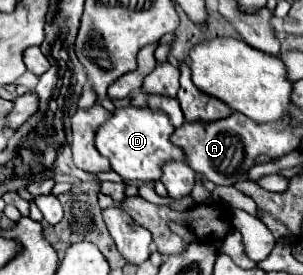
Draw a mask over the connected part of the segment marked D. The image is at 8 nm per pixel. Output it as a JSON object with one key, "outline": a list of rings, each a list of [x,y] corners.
{"outline":[[[123,107],[117,109],[113,117],[99,127],[95,135],[95,147],[111,161],[113,171],[119,173],[125,181],[159,181],[161,167],[165,163],[187,161],[183,149],[171,143],[171,133],[173,125],[165,113],[153,109]]]}

